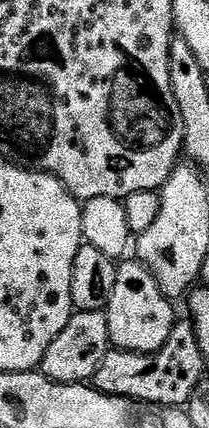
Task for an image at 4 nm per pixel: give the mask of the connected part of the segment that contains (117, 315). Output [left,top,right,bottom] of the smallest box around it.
[105,262,176,352]

